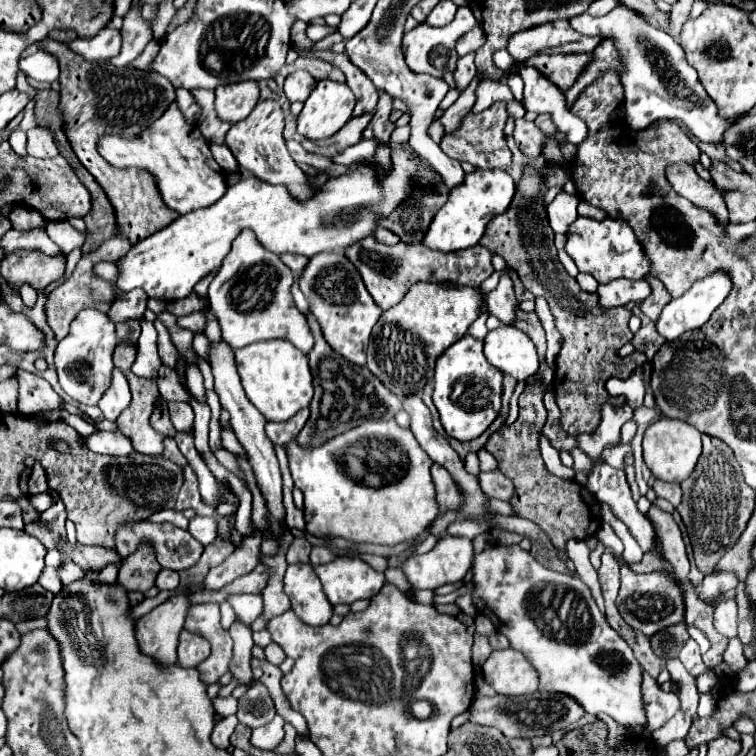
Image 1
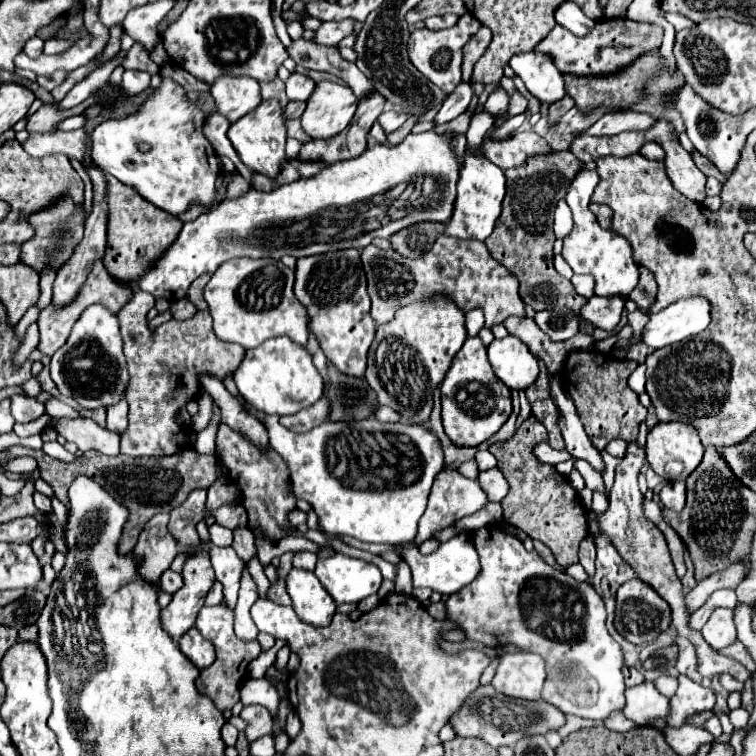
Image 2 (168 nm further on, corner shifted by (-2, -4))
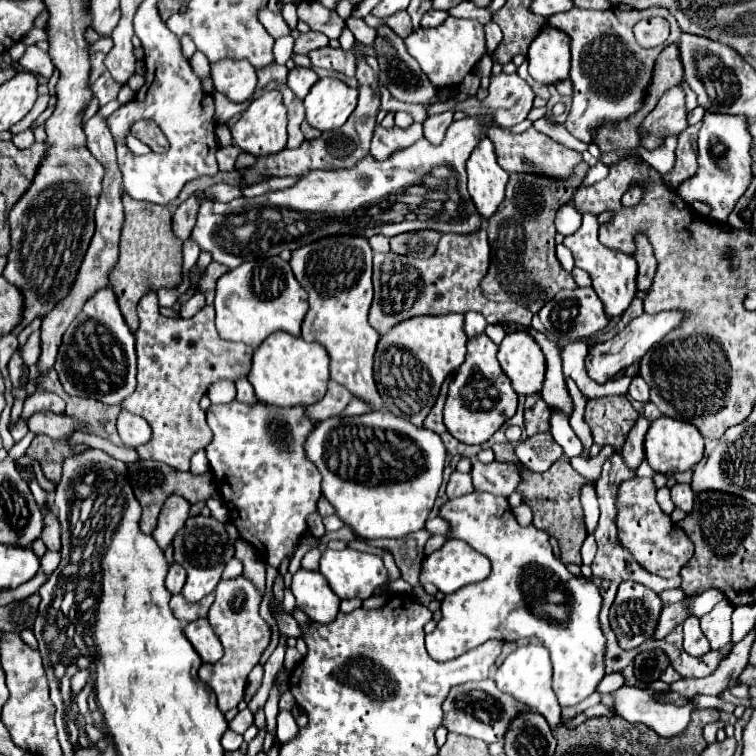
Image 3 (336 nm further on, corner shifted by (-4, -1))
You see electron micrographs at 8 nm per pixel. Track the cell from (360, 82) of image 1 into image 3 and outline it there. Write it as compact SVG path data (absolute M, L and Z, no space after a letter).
M318 48L308 52L308 58L312 62L312 68L326 68L326 70L338 70L340 74L346 74L348 78L356 72L356 56L354 52L346 52L342 48Z

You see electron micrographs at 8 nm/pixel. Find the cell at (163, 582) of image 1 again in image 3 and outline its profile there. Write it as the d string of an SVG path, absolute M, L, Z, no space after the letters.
M172 564L170 570L168 570L168 576L166 576L166 588L172 594L176 594L176 592L182 590L184 582L186 582L186 570L180 564Z

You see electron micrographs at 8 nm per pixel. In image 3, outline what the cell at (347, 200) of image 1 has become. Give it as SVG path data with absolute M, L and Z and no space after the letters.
M470 116L452 122L440 146L430 146L426 138L420 138L408 148L396 150L386 160L376 160L368 154L348 170L312 170L286 190L268 192L256 198L242 196L228 204L204 200L198 210L198 220L190 240L196 242L202 252L210 252L212 260L228 268L236 268L238 264L248 260L278 256L282 250L298 250L308 242L316 242L332 234L356 234L362 238L382 234L392 238L402 232L414 232L424 228L452 234L470 234L480 228L482 218L476 212L466 190L466 160L474 146L480 142L480 136L484 134L484 128L480 126L480 122L484 120L488 122L490 118Z

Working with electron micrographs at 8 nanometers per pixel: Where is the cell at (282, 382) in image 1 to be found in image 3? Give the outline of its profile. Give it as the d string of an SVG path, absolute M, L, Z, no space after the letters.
M274 332L254 350L248 380L260 402L286 408L310 406L326 394L328 354L316 342L306 342L286 332Z

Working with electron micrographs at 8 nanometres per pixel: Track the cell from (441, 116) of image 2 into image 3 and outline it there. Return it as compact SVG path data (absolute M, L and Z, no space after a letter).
M442 112L442 114L436 114L436 116L430 116L426 122L424 122L424 136L432 142L432 144L440 144L442 138L444 138L444 132L446 128L450 126L452 122L452 116L454 112Z

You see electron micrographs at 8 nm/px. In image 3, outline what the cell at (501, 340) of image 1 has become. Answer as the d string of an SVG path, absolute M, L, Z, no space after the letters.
M528 332L506 334L498 346L498 362L518 394L538 394L544 382L544 354Z

